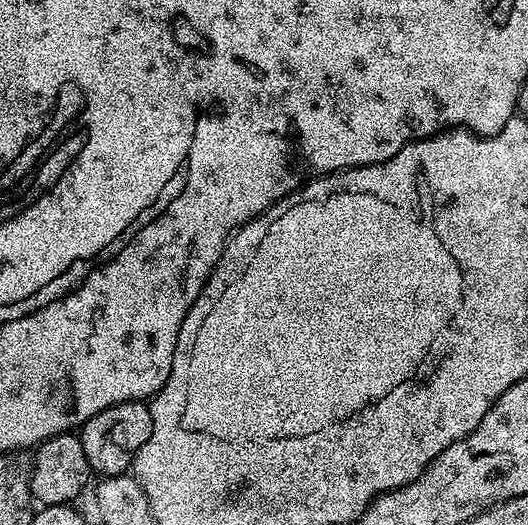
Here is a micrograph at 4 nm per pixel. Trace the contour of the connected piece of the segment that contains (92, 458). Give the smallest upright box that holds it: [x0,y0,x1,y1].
[79,401,152,477]

